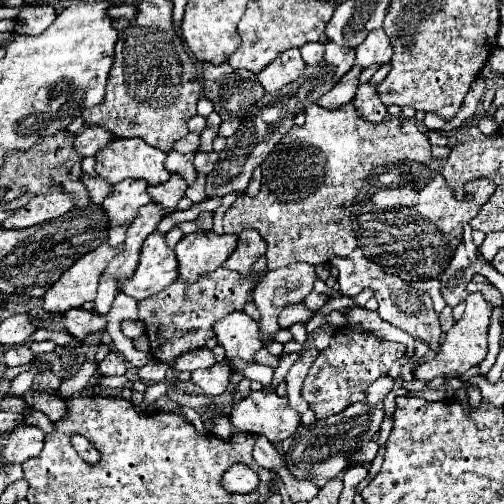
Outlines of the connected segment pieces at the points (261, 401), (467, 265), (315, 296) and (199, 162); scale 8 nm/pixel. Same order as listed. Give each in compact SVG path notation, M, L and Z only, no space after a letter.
M251 391L243 399L233 399L229 419L239 431L265 435L271 443L293 435L301 421L285 397L267 391Z
M459 245L459 249L457 249L455 257L451 259L447 271L443 271L443 275L439 275L441 291L443 291L447 305L455 307L461 299L467 297L467 283L471 281L471 277L475 273L481 271L481 265L483 265L483 261L471 263L465 255L465 247Z
M311 291L311 295L307 295L307 299L305 299L307 307L311 307L313 311L317 311L319 307L323 307L327 301L329 301L329 295L325 295L325 293L317 293L317 291Z
M195 153L195 169L197 173L203 173L203 175L209 175L213 171L213 165L217 163L219 155L217 153Z

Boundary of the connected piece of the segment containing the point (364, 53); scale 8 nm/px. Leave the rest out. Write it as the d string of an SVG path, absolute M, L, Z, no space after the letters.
M383 29L379 31L371 31L367 35L367 39L355 49L357 57L355 57L355 65L361 69L367 69L371 65L385 65L391 61L393 55L393 47L387 39L387 35L383 33Z

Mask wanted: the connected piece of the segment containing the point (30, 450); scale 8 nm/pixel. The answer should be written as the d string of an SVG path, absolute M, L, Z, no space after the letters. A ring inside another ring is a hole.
M19 425L17 429L9 431L7 443L1 451L1 463L13 465L23 463L29 457L37 457L43 449L43 437L45 433L39 427L31 425Z

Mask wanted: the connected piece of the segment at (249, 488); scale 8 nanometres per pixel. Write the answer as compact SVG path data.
M235 464L223 473L221 487L229 493L253 493L259 487L259 477L246 465Z

